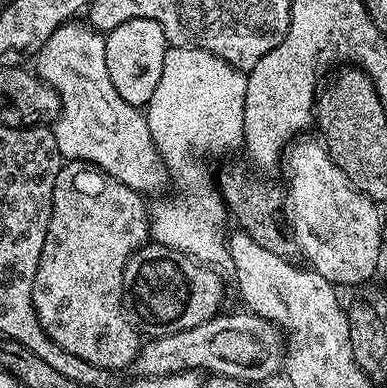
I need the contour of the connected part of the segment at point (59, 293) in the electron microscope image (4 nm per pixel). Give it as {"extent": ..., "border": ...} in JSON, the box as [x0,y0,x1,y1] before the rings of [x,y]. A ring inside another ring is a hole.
{"extent":[33,161,150,370],"border":[[[66,161],[61,167],[59,176],[55,180],[55,192],[53,193],[53,203],[51,204],[51,220],[47,228],[47,236],[43,244],[43,252],[39,256],[39,268],[35,272],[35,284],[33,285],[33,303],[35,304],[35,312],[41,326],[47,332],[47,336],[51,336],[51,340],[55,340],[55,344],[59,344],[59,348],[67,348],[67,352],[73,350],[71,356],[77,357],[78,363],[85,366],[98,366],[101,370],[121,370],[132,367],[137,350],[133,346],[133,339],[139,336],[136,326],[129,320],[128,314],[125,312],[125,297],[123,296],[123,272],[127,268],[127,260],[141,246],[146,245],[150,241],[149,233],[149,215],[146,199],[138,194],[136,190],[127,188],[127,184],[123,184],[119,180],[113,182],[105,182],[105,178],[101,178],[101,170],[90,162],[74,162]]]}

